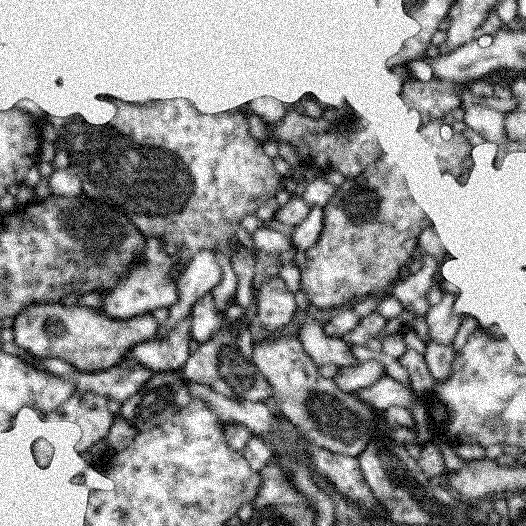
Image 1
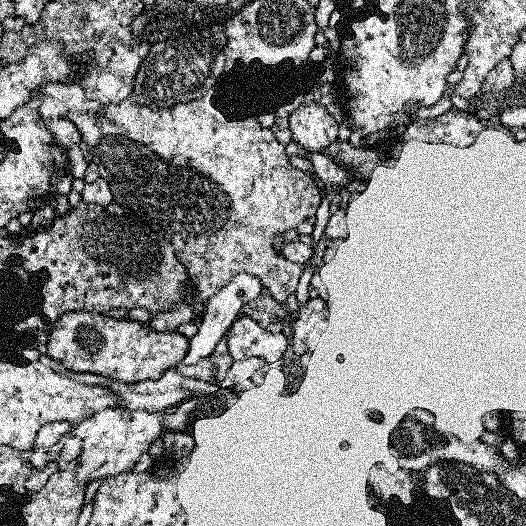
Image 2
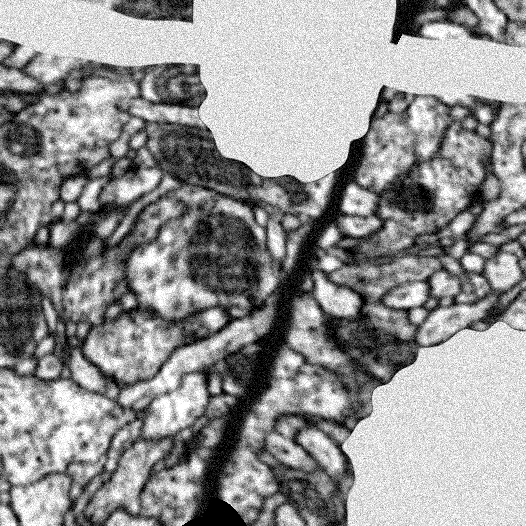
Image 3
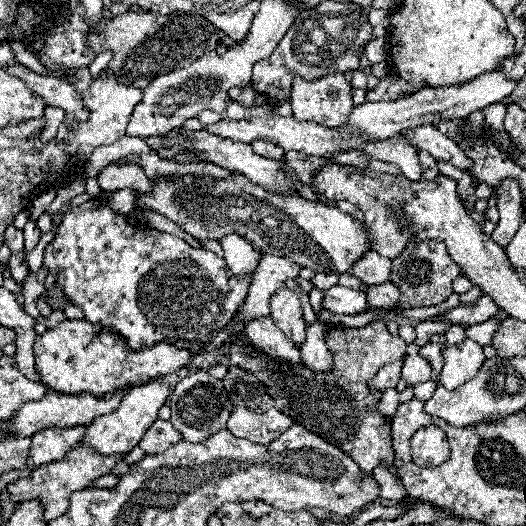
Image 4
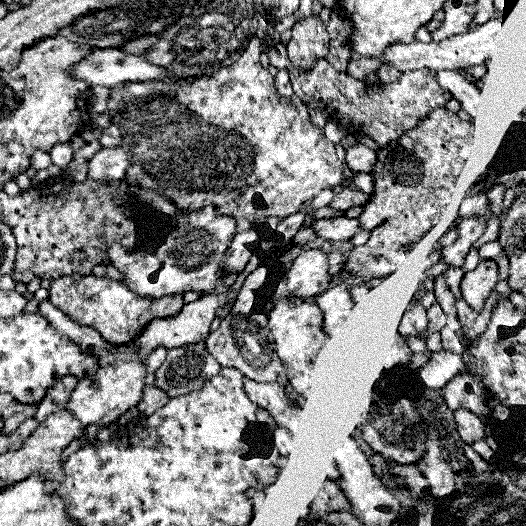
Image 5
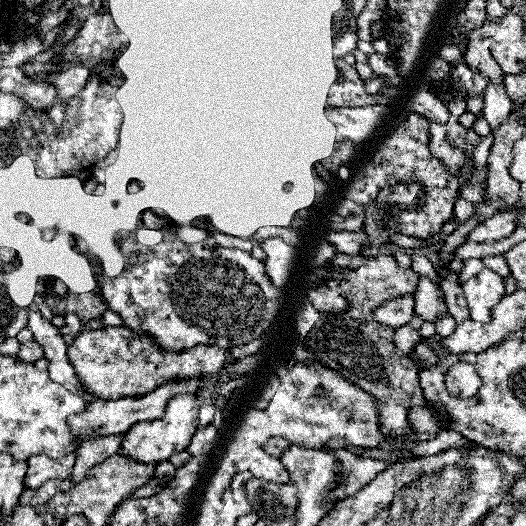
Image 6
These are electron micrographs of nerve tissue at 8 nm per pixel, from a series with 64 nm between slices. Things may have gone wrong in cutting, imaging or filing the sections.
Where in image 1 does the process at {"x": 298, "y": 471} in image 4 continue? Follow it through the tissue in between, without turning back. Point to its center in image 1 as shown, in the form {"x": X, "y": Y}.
{"x": 156, "y": 513}

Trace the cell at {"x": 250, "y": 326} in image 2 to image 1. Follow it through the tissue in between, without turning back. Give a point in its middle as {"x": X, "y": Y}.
{"x": 205, "y": 321}

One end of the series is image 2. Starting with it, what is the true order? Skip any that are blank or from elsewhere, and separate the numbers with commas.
2, 1, 5, 3, 6, 4

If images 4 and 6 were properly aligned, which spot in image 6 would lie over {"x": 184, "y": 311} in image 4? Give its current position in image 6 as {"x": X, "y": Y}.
{"x": 221, "y": 309}

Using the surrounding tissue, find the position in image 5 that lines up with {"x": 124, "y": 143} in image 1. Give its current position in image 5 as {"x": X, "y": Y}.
{"x": 189, "y": 124}

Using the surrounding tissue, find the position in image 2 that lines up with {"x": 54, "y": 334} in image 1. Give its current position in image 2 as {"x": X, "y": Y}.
{"x": 88, "y": 345}

